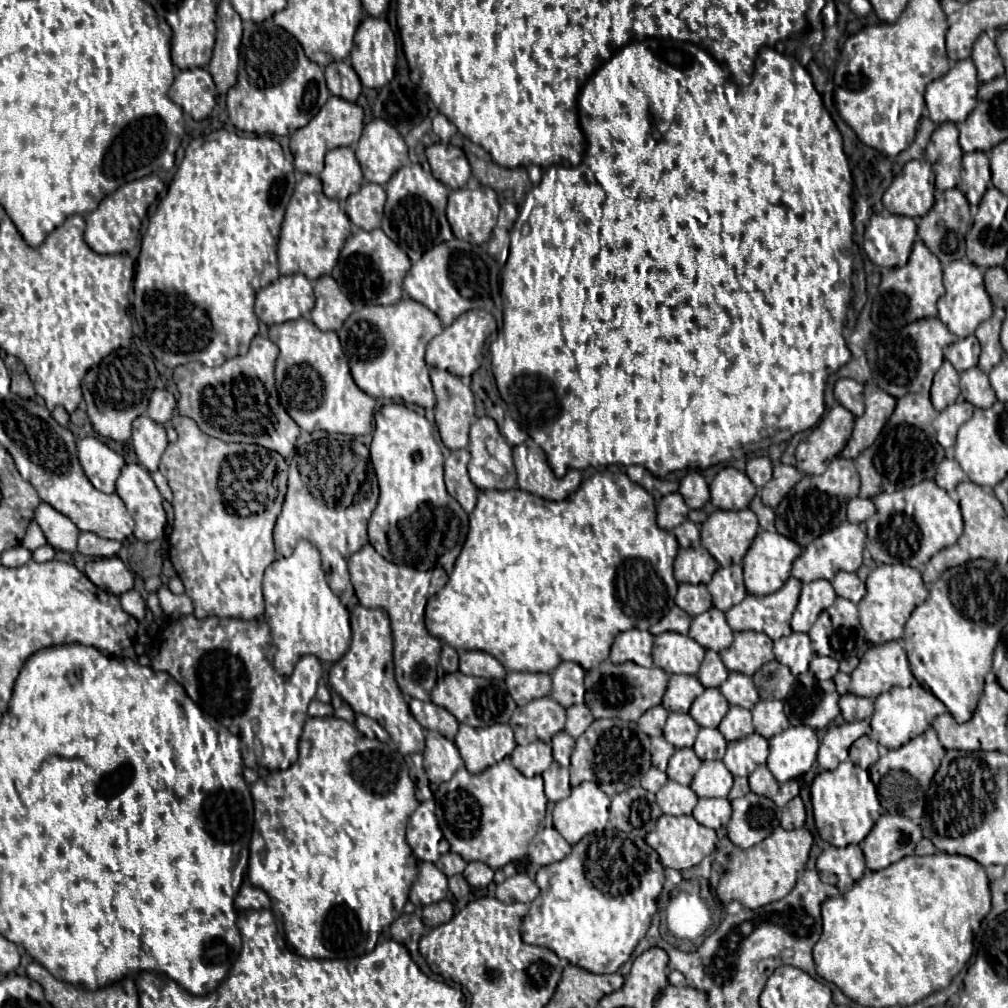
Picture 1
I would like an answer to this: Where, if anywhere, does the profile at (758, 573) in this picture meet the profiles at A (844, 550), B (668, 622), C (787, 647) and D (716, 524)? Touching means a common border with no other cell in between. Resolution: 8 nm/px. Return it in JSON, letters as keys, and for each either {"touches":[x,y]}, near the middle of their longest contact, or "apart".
{"A":{"touches":[794,560]},"B":"apart","C":"apart","D":{"touches":[749,546]}}

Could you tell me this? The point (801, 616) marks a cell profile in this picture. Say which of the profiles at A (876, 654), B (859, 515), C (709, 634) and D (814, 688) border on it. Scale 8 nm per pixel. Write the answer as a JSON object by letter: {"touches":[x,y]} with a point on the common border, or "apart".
{"A":"apart","B":"apart","C":"apart","D":"apart"}

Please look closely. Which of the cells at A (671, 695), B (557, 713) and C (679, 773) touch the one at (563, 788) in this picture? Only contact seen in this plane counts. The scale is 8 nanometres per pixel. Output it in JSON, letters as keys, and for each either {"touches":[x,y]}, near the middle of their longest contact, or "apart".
{"A":"apart","B":"apart","C":"apart"}

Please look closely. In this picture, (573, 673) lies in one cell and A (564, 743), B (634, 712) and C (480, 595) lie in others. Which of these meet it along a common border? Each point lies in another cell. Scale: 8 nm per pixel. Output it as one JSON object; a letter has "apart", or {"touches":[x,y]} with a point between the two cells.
{"A":"apart","B":{"touches":[585,685]},"C":{"touches":[573,662]}}

